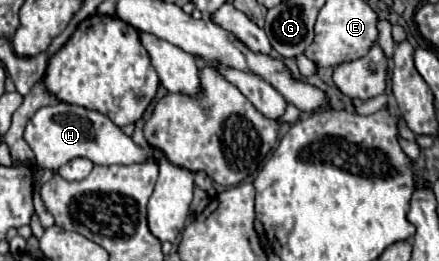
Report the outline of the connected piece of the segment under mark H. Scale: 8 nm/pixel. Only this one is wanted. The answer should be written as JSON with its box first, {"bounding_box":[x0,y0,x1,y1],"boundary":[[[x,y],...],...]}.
{"bounding_box":[23,103,151,169],"boundary":[[[69,103],[41,107],[29,119],[23,137],[33,149],[37,165],[43,169],[59,169],[75,157],[85,157],[95,165],[131,165],[151,159],[151,151],[135,145],[107,115]]]}

